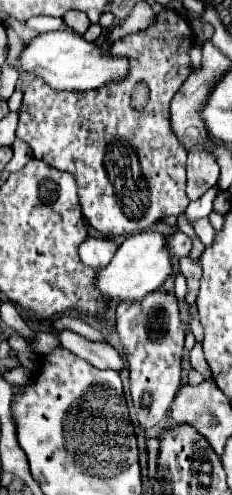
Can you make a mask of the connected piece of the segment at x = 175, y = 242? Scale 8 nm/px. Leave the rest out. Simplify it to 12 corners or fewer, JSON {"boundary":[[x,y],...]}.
{"boundary":[[177,230],[167,238],[173,260],[179,262],[191,252],[193,240]]}

